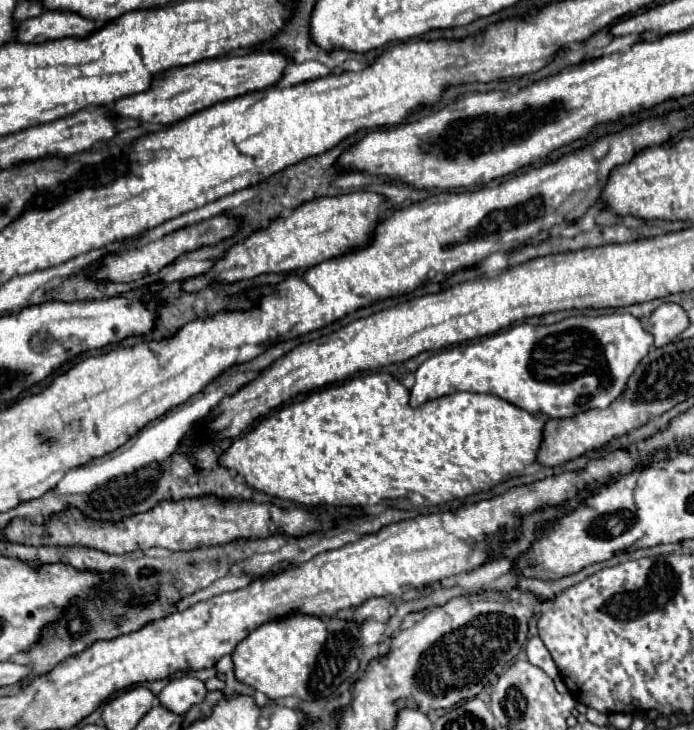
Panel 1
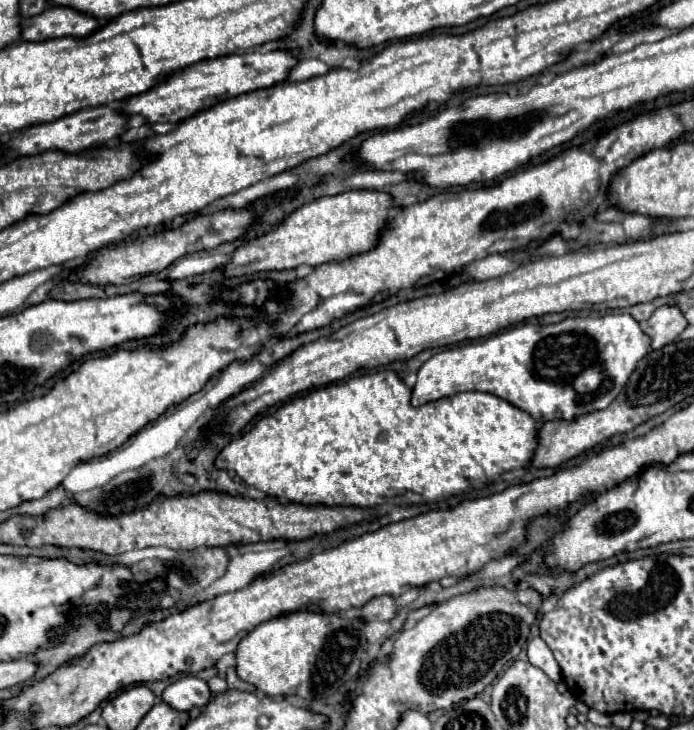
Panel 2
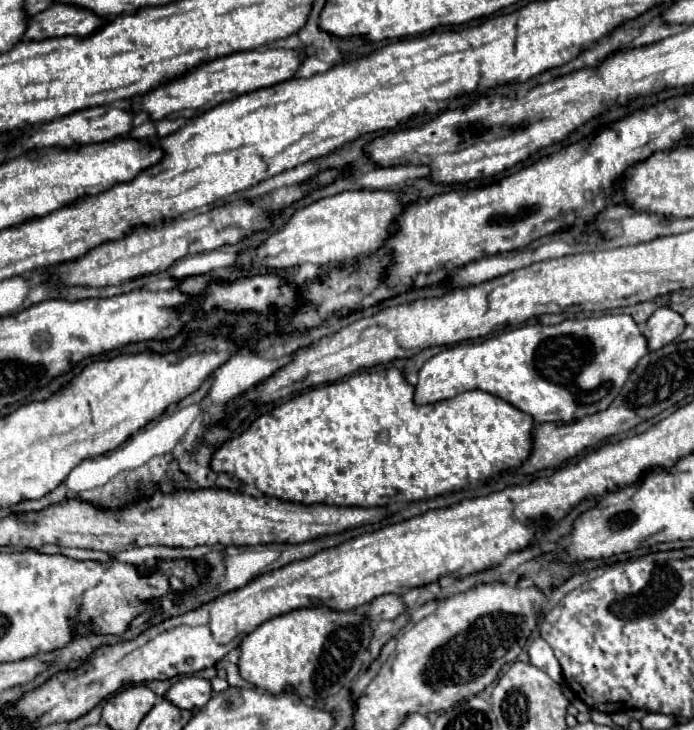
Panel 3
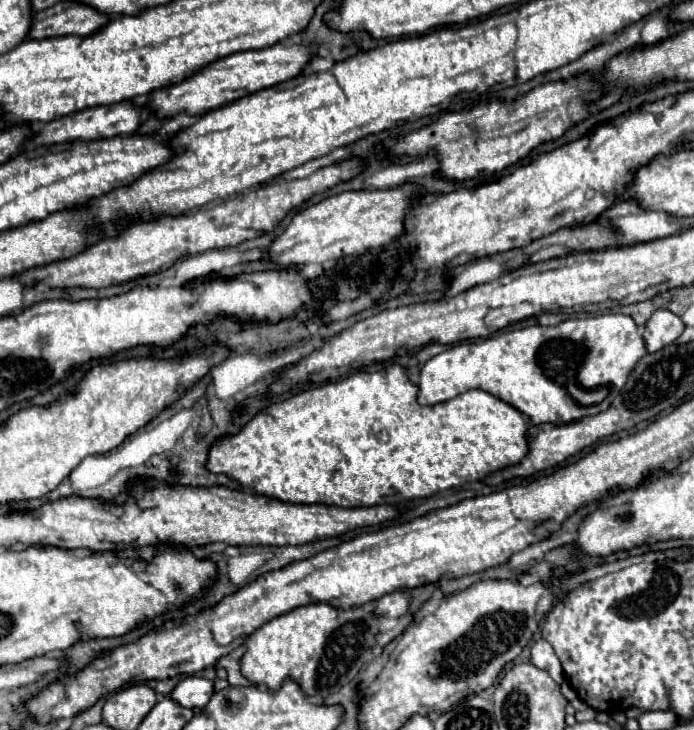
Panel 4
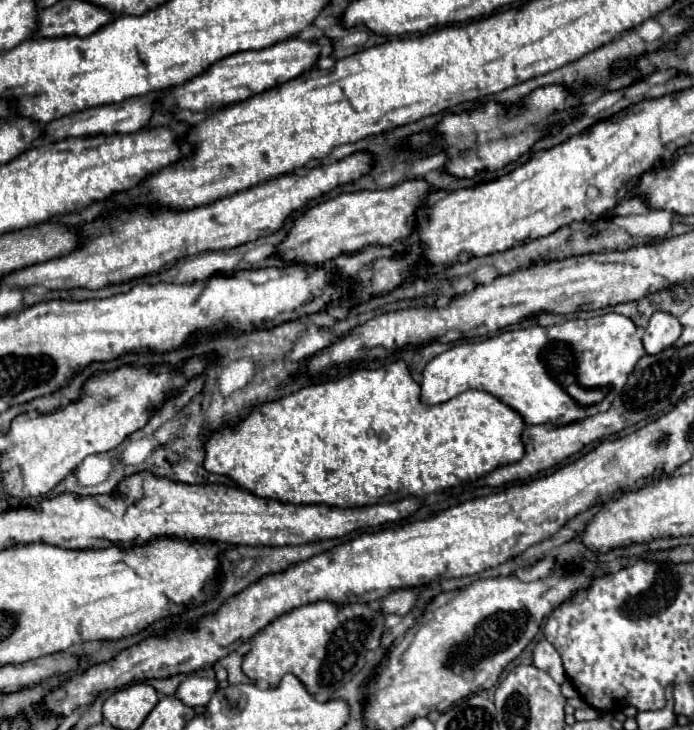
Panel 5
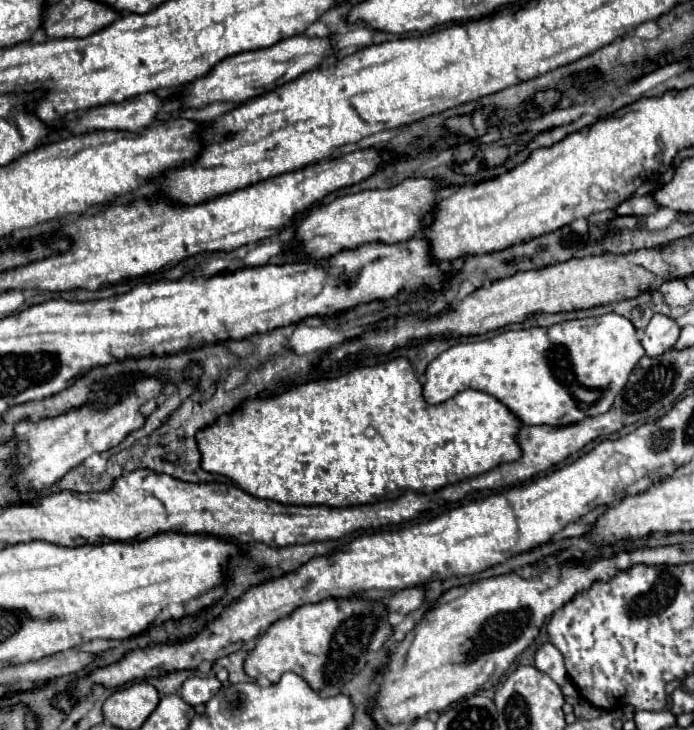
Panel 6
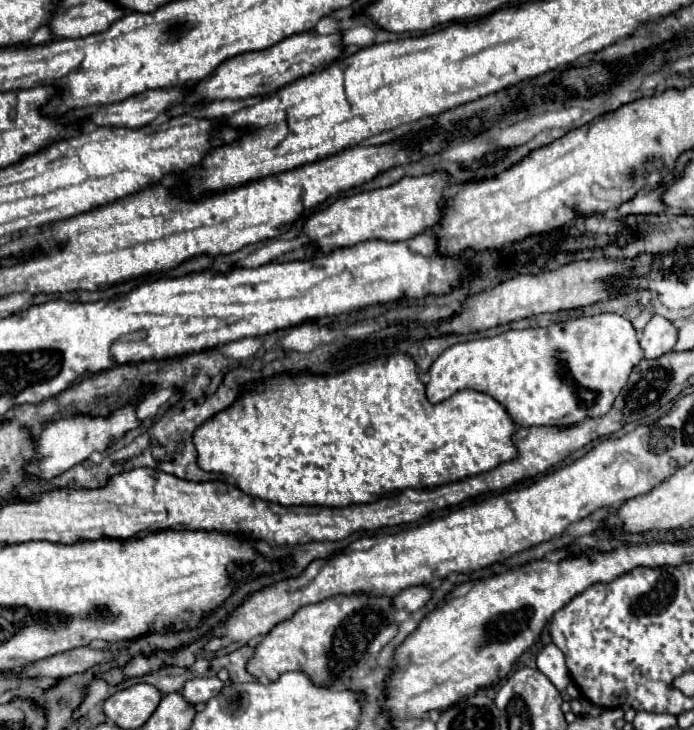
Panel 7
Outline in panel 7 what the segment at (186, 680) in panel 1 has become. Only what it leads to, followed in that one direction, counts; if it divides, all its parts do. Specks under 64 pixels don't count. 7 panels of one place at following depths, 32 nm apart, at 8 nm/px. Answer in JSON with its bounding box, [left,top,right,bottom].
[182,676,222,704]

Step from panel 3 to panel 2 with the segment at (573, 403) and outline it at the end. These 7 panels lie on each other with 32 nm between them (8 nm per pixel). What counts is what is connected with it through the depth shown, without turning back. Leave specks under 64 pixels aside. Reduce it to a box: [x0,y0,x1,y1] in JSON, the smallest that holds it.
[412,314,650,420]

